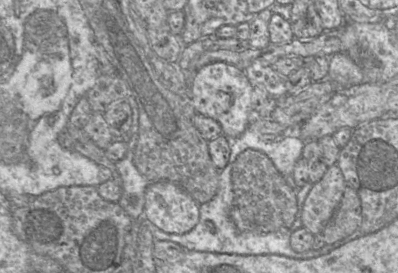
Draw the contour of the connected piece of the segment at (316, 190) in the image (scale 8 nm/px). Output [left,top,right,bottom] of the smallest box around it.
[302,165,346,235]

